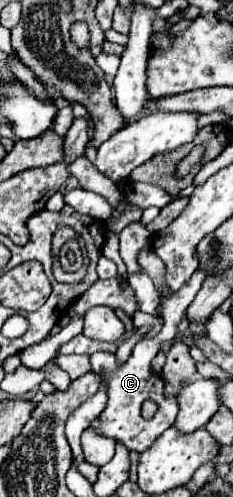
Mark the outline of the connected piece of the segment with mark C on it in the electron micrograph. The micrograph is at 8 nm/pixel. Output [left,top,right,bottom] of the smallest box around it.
[89,271,205,453]

